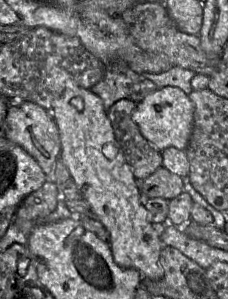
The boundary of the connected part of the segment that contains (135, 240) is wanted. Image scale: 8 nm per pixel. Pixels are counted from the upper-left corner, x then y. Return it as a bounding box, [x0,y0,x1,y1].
[51,87,165,281]

